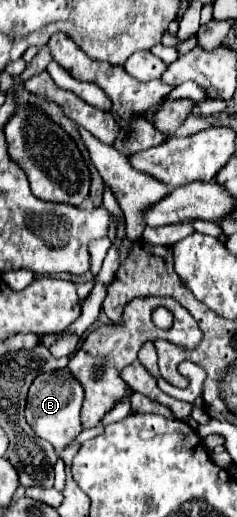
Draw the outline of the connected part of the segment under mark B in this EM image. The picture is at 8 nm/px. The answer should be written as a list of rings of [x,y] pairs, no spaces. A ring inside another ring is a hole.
[[[57,369],[51,373],[41,373],[27,397],[25,417],[31,429],[45,441],[49,441],[57,451],[65,449],[79,433],[81,433],[81,421],[79,421],[79,409],[83,403],[83,389],[81,385],[71,377],[67,369]]]

